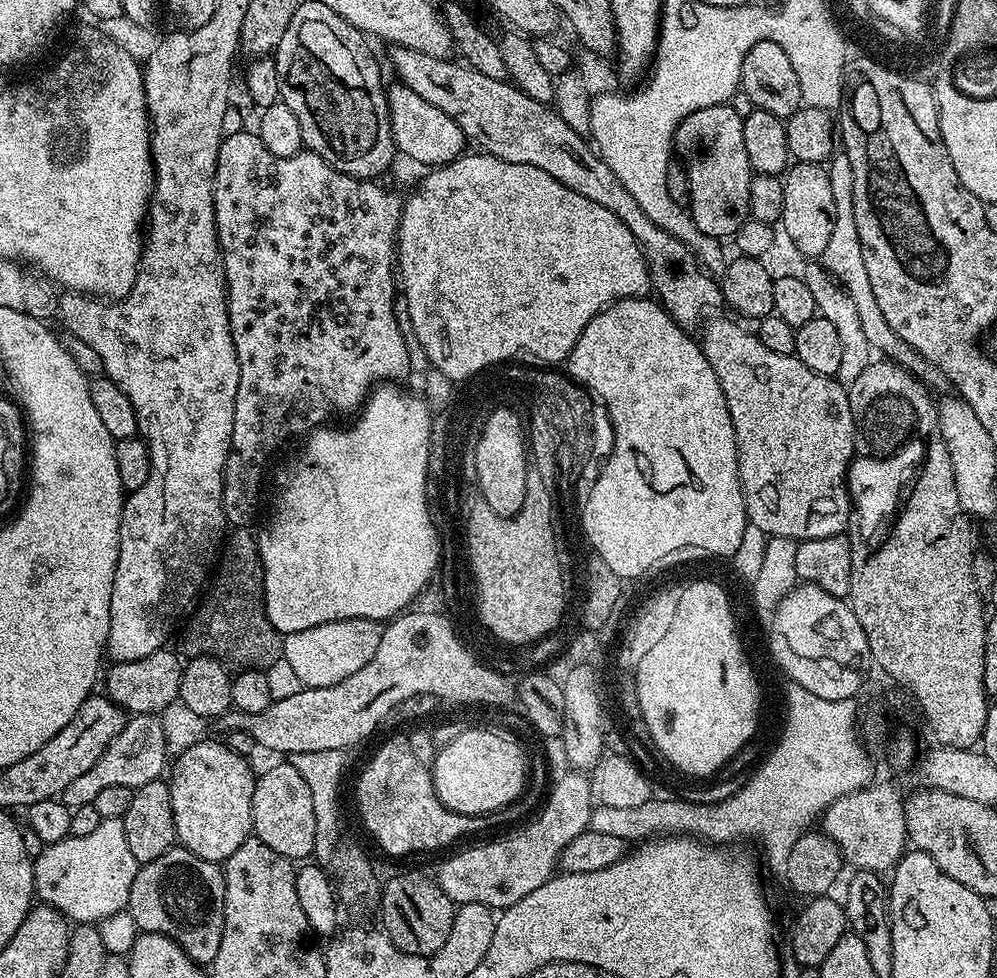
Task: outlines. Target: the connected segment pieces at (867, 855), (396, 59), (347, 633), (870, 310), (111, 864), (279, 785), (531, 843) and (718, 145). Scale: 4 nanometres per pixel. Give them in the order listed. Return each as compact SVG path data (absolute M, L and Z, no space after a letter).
M873 782L866 788L859 788L856 792L838 798L824 811L822 831L836 843L844 855L845 865L853 864L853 869L877 874L895 868L909 843L905 799L905 793L900 793L898 785Z
M392 46L388 50L388 60L392 63L393 70L400 75L397 76L399 83L410 86L410 90L414 90L414 94L420 95L425 102L430 102L430 106L438 106L438 110L442 110L442 114L454 118L454 122L458 122L465 137L471 143L473 140L474 143L481 144L484 147L481 149L487 155L497 156L506 162L515 164L538 166L538 170L546 170L546 174L550 174L550 178L558 178L558 182L562 182L562 186L570 186L570 190L574 190L574 194L582 194L582 198L590 198L590 202L598 202L598 206L606 206L606 210L610 210L610 214L622 218L626 230L630 230L630 234L634 234L634 238L644 251L644 260L648 264L648 277L652 279L651 291L654 293L655 299L681 328L692 330L696 323L698 323L697 325L701 323L700 315L707 308L721 303L720 285L709 275L696 253L691 248L687 248L678 238L674 238L674 234L662 230L662 226L656 226L654 222L650 222L650 218L646 218L642 206L638 206L638 202L634 202L632 195L626 194L626 186L622 186L622 182L618 182L614 170L610 170L610 166L606 166L604 159L594 151L593 145L587 139L576 134L562 120L555 107L528 97L508 80L499 81L486 78L484 74L480 74L478 70L469 67L464 62L455 64L452 58L432 57L430 54L424 54L420 50L412 48Z
M335 620L306 630L290 632L283 637L282 659L290 662L301 685L309 688L334 686L344 678L349 678L356 670L361 670L374 657L381 629L381 625L375 620Z
M843 154L833 155L827 165L830 174L830 187L834 193L834 230L830 233L830 243L826 250L818 258L819 263L824 265L824 269L830 273L839 284L844 287L846 294L850 294L850 299L854 302L854 307L858 310L858 319L862 322L862 331L866 334L866 342L870 342L873 353L879 354L883 359L902 366L912 376L917 376L938 394L948 394L953 391L953 384L948 381L946 374L934 366L934 362L928 362L918 350L914 350L894 330L890 330L890 325L886 318L882 318L882 310L878 306L878 298L874 298L874 289L870 287L870 278L866 275L866 262L862 258L862 242L858 240L858 225L854 222L854 170L850 170L850 158Z
M101 820L93 833L71 836L41 849L40 856L33 859L32 874L35 877L35 895L41 903L49 904L75 923L99 923L105 918L123 911L129 900L130 888L137 876L139 864L130 851L126 840L123 820Z
M281 762L274 770L257 776L252 799L252 830L255 839L262 841L270 850L278 850L287 860L304 862L316 850L316 815L314 814L314 794L310 794L306 780L290 762Z
M568 772L556 778L556 785L536 820L530 821L525 828L518 829L505 840L476 844L473 848L454 853L434 872L436 883L452 899L453 904L485 904L487 908L503 910L552 879L562 850L566 850L566 846L570 846L578 834L589 831L588 823L594 807L584 779Z
M727 103L694 110L694 114L687 116L676 131L674 152L679 159L680 156L684 159L682 167L688 173L692 221L707 236L735 237L749 219L750 182L754 173L750 158L746 158L743 125L744 118L738 117Z

